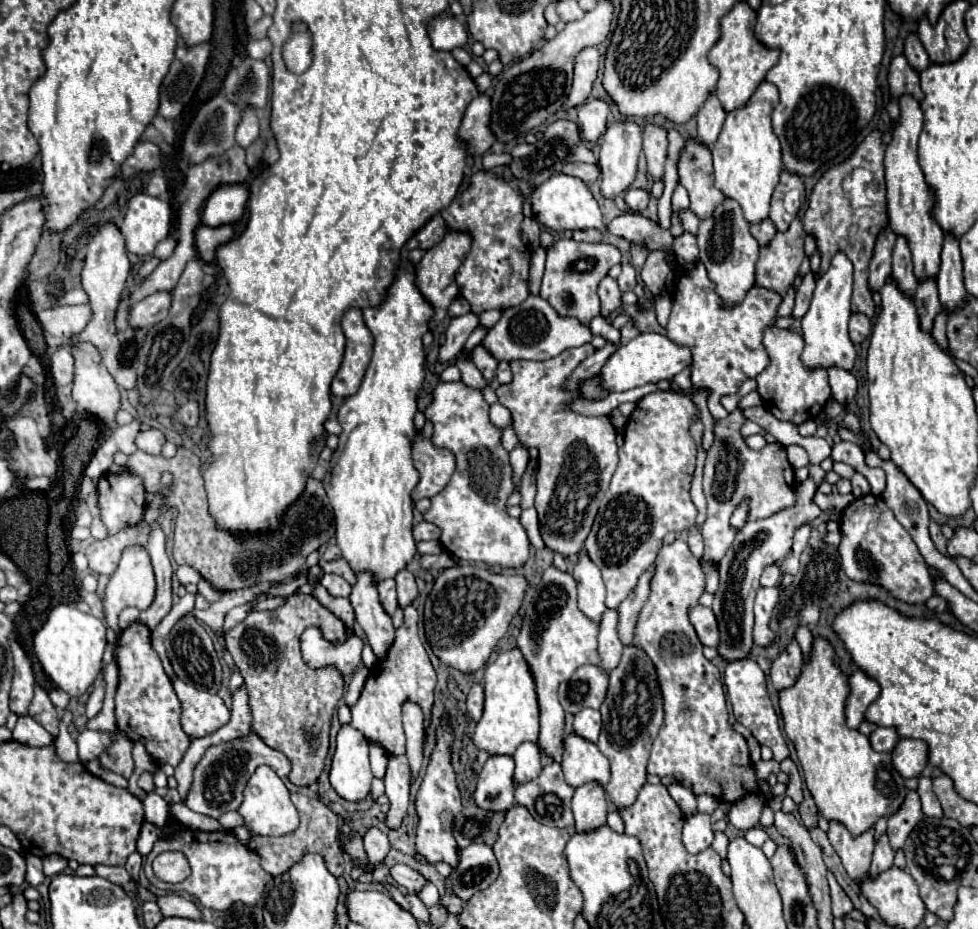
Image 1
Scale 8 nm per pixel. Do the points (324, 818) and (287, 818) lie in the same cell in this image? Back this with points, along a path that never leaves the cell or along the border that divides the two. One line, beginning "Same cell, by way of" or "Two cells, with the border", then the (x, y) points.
Two cells, with the border (252, 835), (284, 836), (297, 829), (300, 816), (295, 805), (291, 802), (290, 793)

